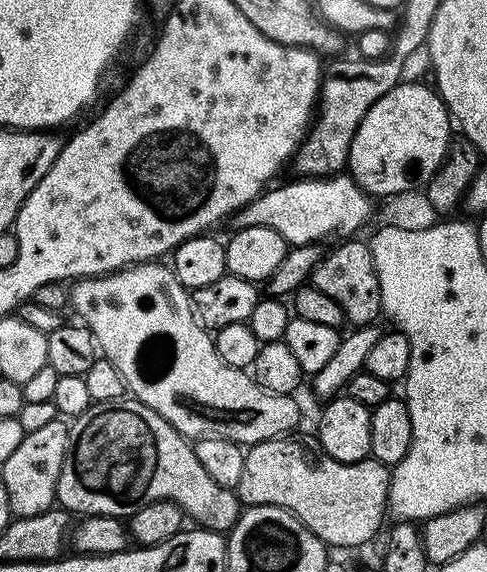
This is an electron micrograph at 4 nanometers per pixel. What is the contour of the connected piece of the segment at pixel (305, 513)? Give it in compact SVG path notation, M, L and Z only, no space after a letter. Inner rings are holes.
M294 434L251 444L245 453L244 475L236 489L239 501L246 506L271 504L288 510L331 549L358 548L361 544L368 543L381 530L382 519L387 519L391 469L378 460L367 458L351 464L336 462L336 458L323 452L317 443L297 440Z

